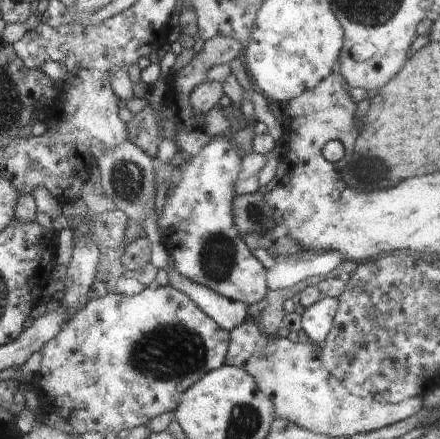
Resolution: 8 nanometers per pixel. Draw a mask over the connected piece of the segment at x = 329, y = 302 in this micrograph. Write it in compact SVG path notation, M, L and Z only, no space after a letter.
M322 298L312 306L299 309L301 328L316 345L322 345L333 327L339 303L335 298Z

